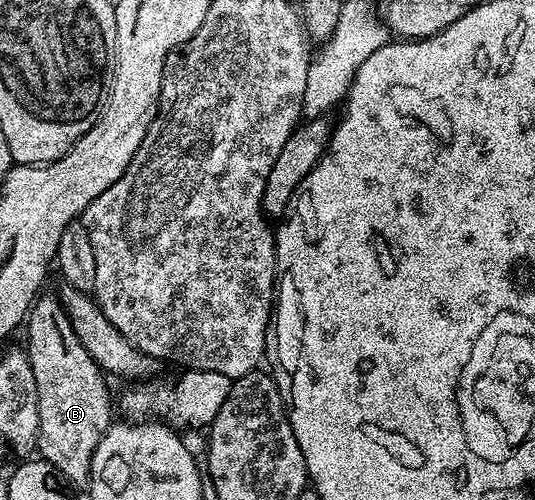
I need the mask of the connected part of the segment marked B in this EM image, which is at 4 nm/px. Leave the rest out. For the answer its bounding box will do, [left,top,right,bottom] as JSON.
[25,297,113,483]

